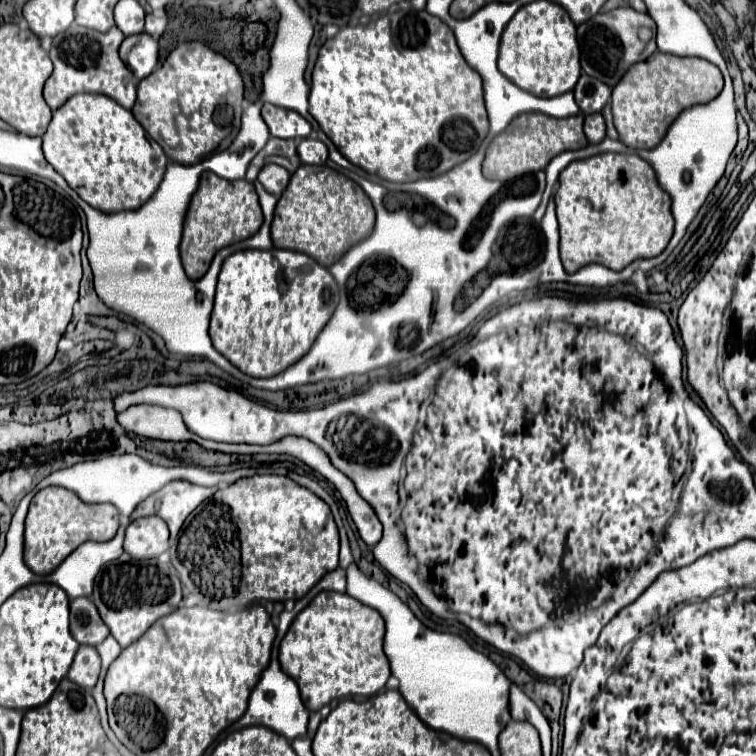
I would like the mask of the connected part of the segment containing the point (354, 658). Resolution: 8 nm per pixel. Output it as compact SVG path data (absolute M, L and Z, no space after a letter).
M319 593L307 609L293 621L281 641L279 663L295 679L301 699L309 711L319 711L333 699L353 695L371 697L379 693L391 677L389 661L383 653L383 617L345 593Z

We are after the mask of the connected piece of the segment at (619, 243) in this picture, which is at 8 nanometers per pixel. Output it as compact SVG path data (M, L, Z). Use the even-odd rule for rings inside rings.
M601 153L583 161L573 161L559 175L559 189L555 193L557 219L561 231L561 261L567 273L575 273L583 265L599 263L613 271L621 271L635 259L649 259L659 255L673 235L671 197L657 183L655 171L639 155Z

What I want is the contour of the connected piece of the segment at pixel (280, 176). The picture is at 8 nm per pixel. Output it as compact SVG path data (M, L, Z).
M265 165L259 173L259 183L273 195L281 195L289 183L289 173L281 165Z

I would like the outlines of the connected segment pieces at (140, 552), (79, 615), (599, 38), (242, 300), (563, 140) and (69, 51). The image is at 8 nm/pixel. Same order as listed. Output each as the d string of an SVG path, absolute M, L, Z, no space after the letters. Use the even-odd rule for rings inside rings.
M151 515L135 519L125 531L125 551L133 559L153 559L169 549L169 529L163 519Z
M77 597L71 601L69 621L71 621L71 625L69 625L71 635L79 645L97 647L109 635L107 625L101 621L99 611L89 597Z
M613 9L609 13L597 13L593 19L577 27L577 39L581 47L581 69L615 87L627 69L651 53L657 51L655 45L655 21L647 13L637 13L633 9Z
M245 249L229 255L221 267L209 335L213 347L245 375L273 377L285 371L289 365L297 363L311 349L317 335L331 319L337 303L339 303L339 285L335 283L333 275L325 267L319 267L319 263L309 255L283 249L271 249L271 251ZM279 267L291 269L287 271L287 279L283 279L283 273L279 279Z
M523 113L515 117L511 125L491 141L483 161L483 175L487 179L511 181L515 177L545 169L549 161L563 151L587 147L589 141L583 133L583 121L585 121L583 113L565 119L555 119L543 113Z
M71 25L67 31L59 33L53 39L51 61L55 65L53 75L45 83L43 97L51 111L57 111L69 97L77 93L101 93L115 99L125 109L131 109L137 99L137 79L119 59L119 45L123 41L123 33L113 27L107 33L99 33L93 29L83 29L79 25Z

